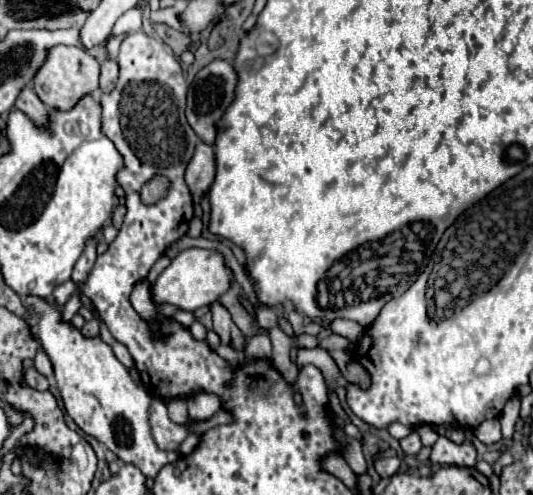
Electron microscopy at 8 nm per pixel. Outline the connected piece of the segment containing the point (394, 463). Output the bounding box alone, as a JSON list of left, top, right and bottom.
[375,457,401,477]

